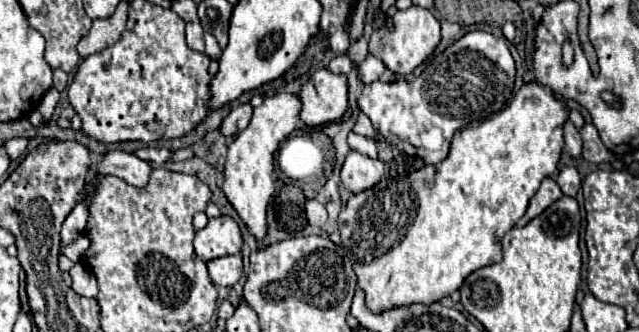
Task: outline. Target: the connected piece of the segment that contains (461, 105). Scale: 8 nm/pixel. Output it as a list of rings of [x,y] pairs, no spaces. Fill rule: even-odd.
[[[471,31],[449,45],[441,55],[433,57],[425,71],[411,83],[375,81],[365,85],[359,107],[391,149],[417,155],[425,165],[435,165],[447,157],[453,133],[471,123],[471,107],[481,107],[483,119],[501,111],[513,95],[513,81],[515,63],[505,37]]]

